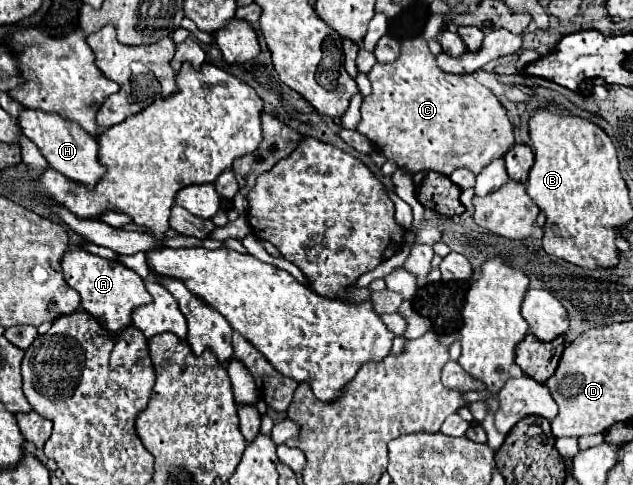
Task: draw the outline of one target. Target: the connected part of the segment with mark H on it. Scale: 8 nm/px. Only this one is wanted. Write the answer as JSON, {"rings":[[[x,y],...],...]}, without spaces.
{"rings":[[[23,109],[17,121],[25,137],[31,139],[39,147],[39,151],[43,153],[51,169],[65,175],[67,179],[73,179],[75,183],[83,183],[89,189],[93,189],[99,183],[99,179],[105,173],[105,167],[99,163],[99,147],[97,147],[95,137],[87,135],[83,129],[79,129],[79,125],[69,123],[61,119],[59,115],[51,115],[45,111]]]}

